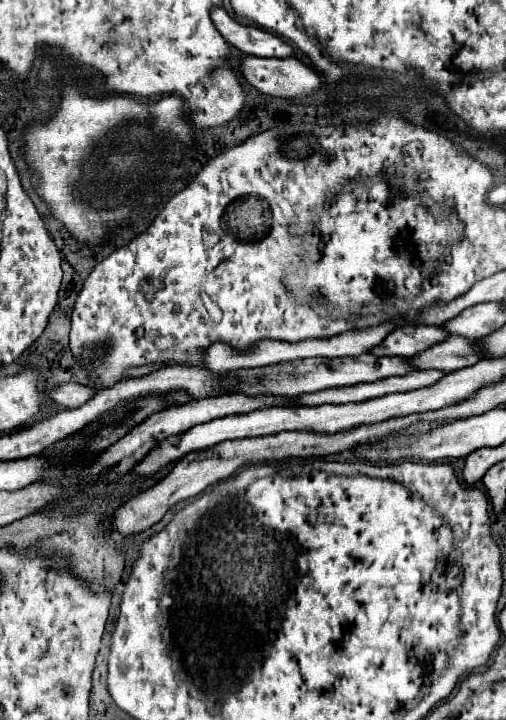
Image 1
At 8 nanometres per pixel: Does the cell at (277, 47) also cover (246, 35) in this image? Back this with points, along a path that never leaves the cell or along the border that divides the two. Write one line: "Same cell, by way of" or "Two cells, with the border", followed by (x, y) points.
Same cell, by way of (277, 44), (249, 48)

